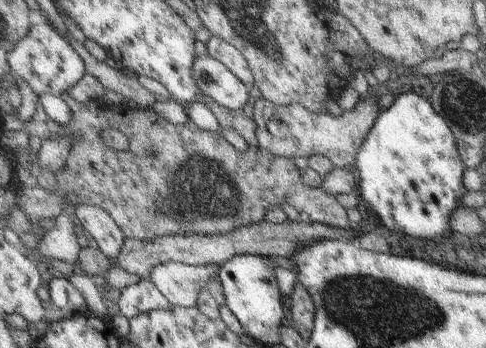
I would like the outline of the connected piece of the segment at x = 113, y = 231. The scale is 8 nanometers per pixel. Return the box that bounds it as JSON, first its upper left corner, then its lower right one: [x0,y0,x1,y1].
[73,203,126,260]

